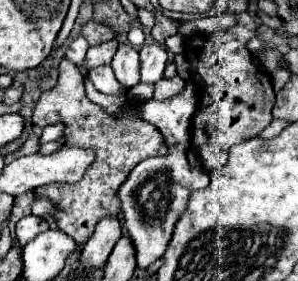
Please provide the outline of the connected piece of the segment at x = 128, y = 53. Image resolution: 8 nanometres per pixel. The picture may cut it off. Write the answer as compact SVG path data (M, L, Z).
M120 43L118 45L118 51L112 59L112 69L114 69L114 75L116 79L126 87L134 87L138 85L138 69L140 69L140 59L138 59L138 51L132 47L132 45L126 45L126 43Z

